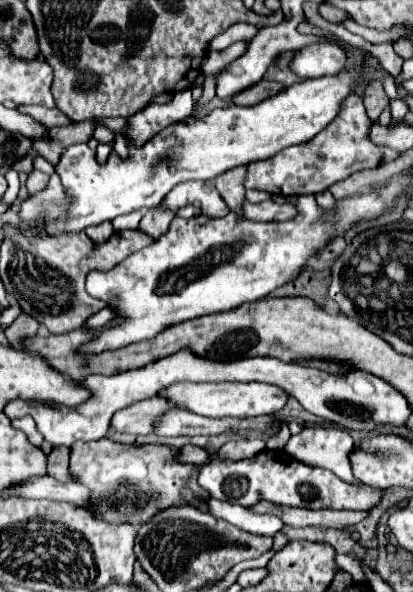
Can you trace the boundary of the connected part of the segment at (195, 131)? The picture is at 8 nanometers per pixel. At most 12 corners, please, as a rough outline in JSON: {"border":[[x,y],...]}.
{"border":[[361,71],[295,83],[251,107],[163,129],[127,159],[71,145],[71,195],[49,233],[151,209],[313,139]]}

